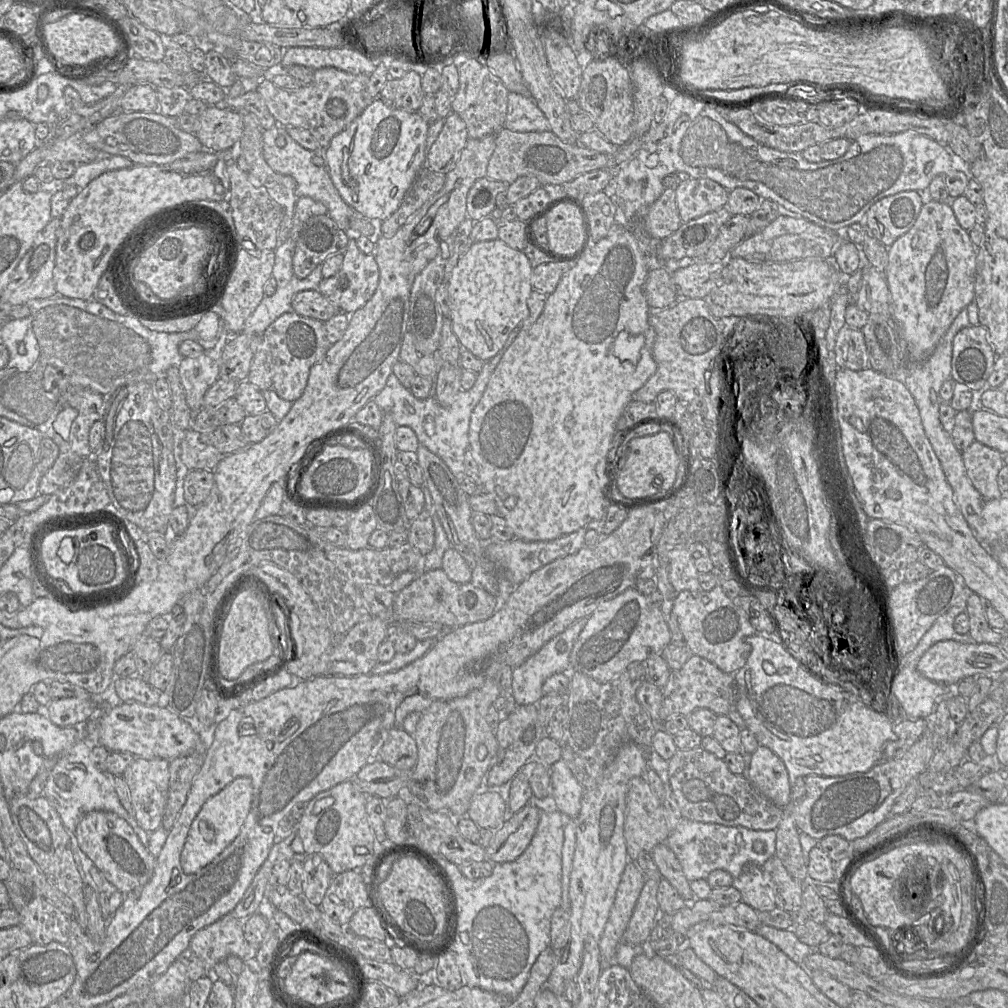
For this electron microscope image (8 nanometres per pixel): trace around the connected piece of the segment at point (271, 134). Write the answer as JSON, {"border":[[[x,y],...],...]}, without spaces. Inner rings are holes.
{"border":[[[276,124],[273,128],[263,131],[262,134],[263,156],[267,164],[277,173],[291,176],[297,186],[297,196],[308,196],[325,205],[328,210],[328,215],[336,222],[339,228],[348,232],[349,220],[353,212],[356,212],[350,207],[341,197],[338,190],[334,186],[326,166],[315,166],[312,163],[313,156],[322,156],[322,149],[310,151],[297,142],[295,142],[287,133],[286,128]],[[283,136],[285,138],[285,146],[280,148],[276,145],[276,138]]]}

